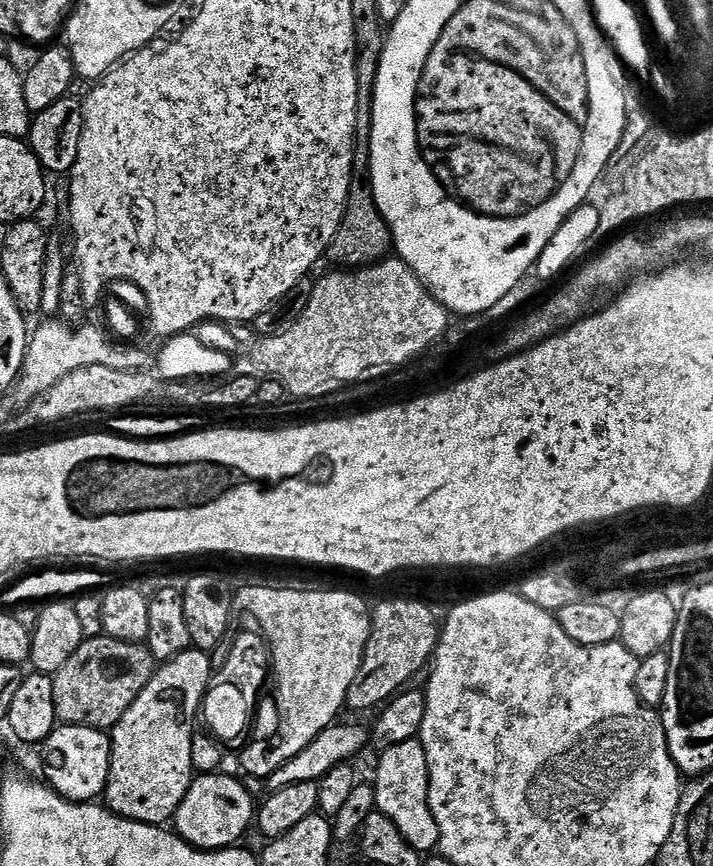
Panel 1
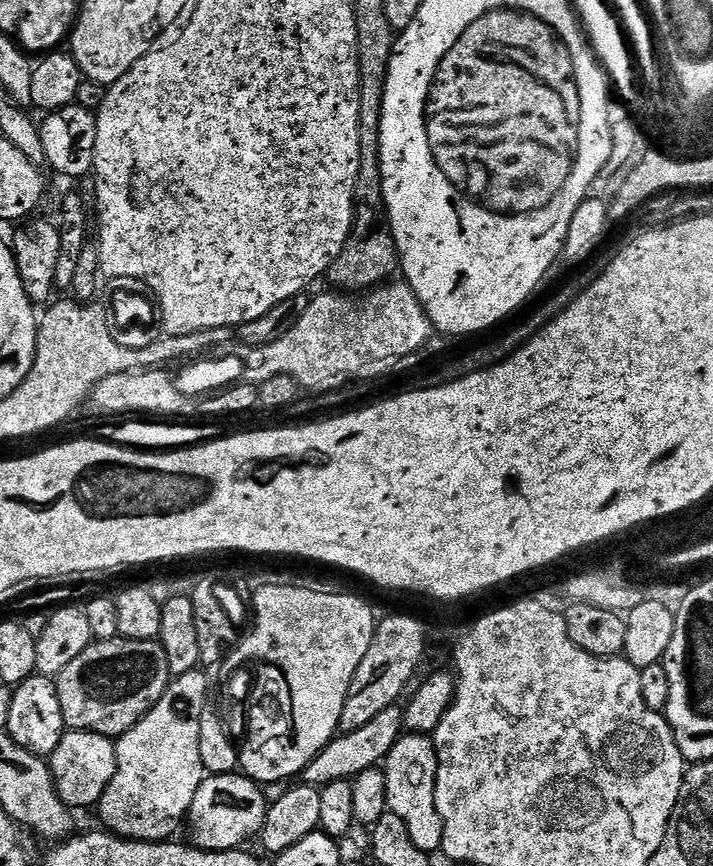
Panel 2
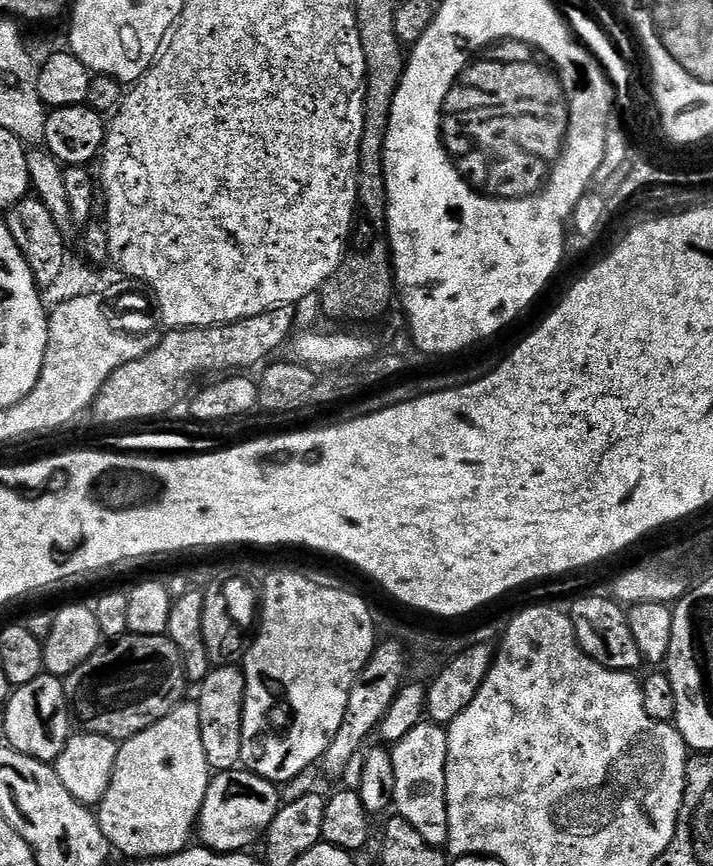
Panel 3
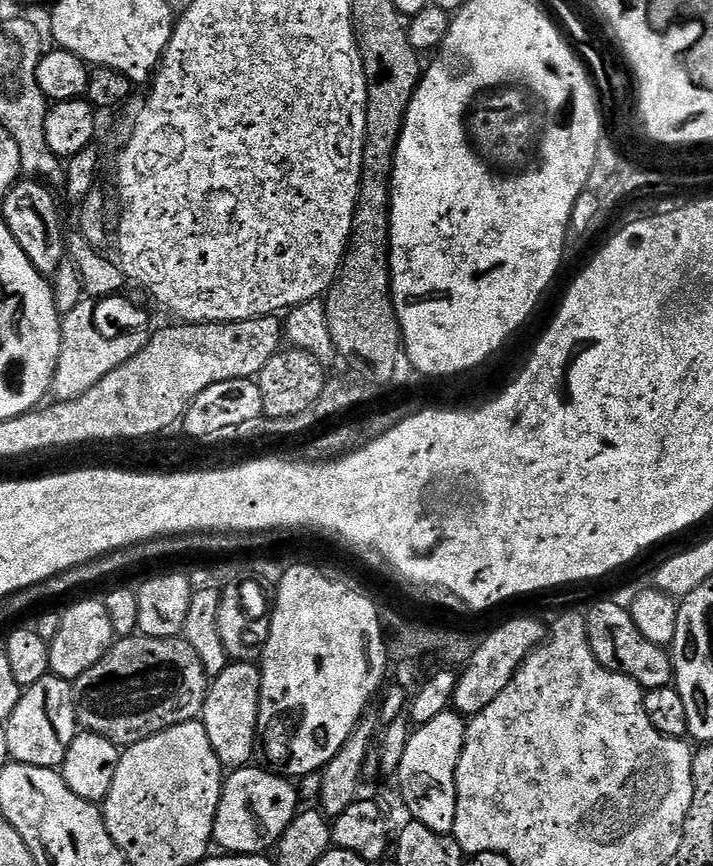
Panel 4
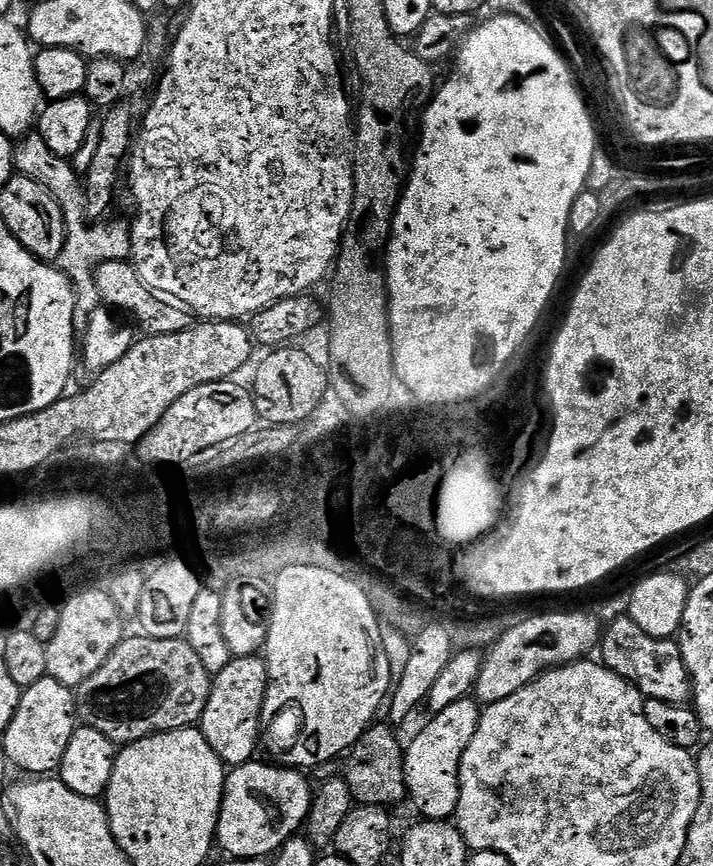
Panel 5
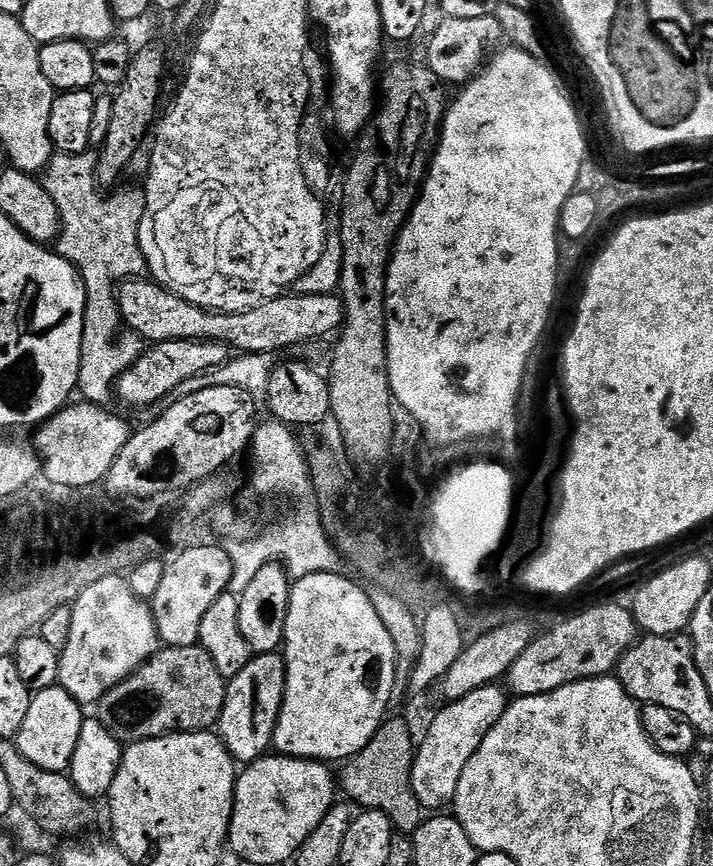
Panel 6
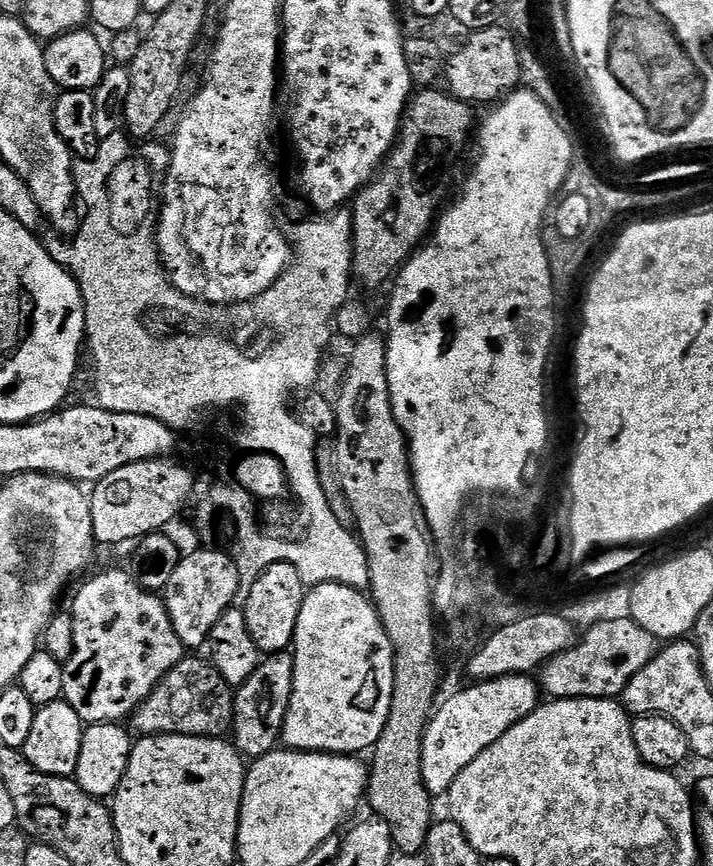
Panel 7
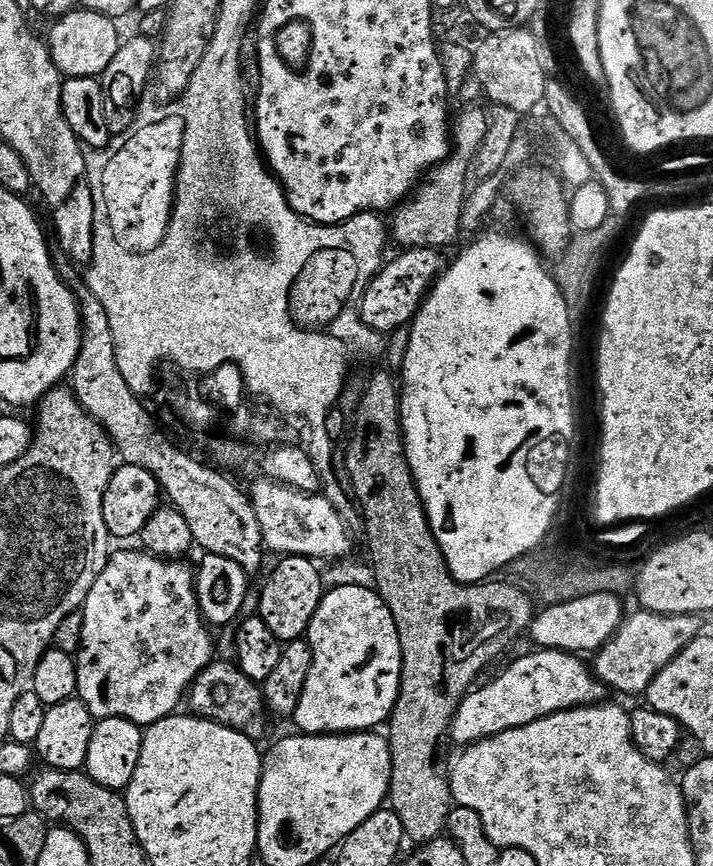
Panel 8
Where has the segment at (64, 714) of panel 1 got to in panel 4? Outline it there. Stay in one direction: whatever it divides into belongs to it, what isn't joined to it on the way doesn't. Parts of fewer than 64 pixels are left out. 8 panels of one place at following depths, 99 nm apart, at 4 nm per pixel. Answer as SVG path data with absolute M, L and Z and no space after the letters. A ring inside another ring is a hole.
M135 634L117 639L86 674L71 681L76 722L117 746L137 744L203 713L210 677L182 638Z

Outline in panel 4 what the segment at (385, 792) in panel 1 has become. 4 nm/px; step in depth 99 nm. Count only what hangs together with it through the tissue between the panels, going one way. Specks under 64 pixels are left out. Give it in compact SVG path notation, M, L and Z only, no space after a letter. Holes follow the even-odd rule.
M455 710L438 714L438 718L430 718L430 722L419 725L409 735L406 742L406 754L402 754L402 762L394 780L400 783L400 796L408 807L408 812L415 823L426 826L440 836L448 836L454 826L454 810L456 809L456 767L464 745L465 717Z

